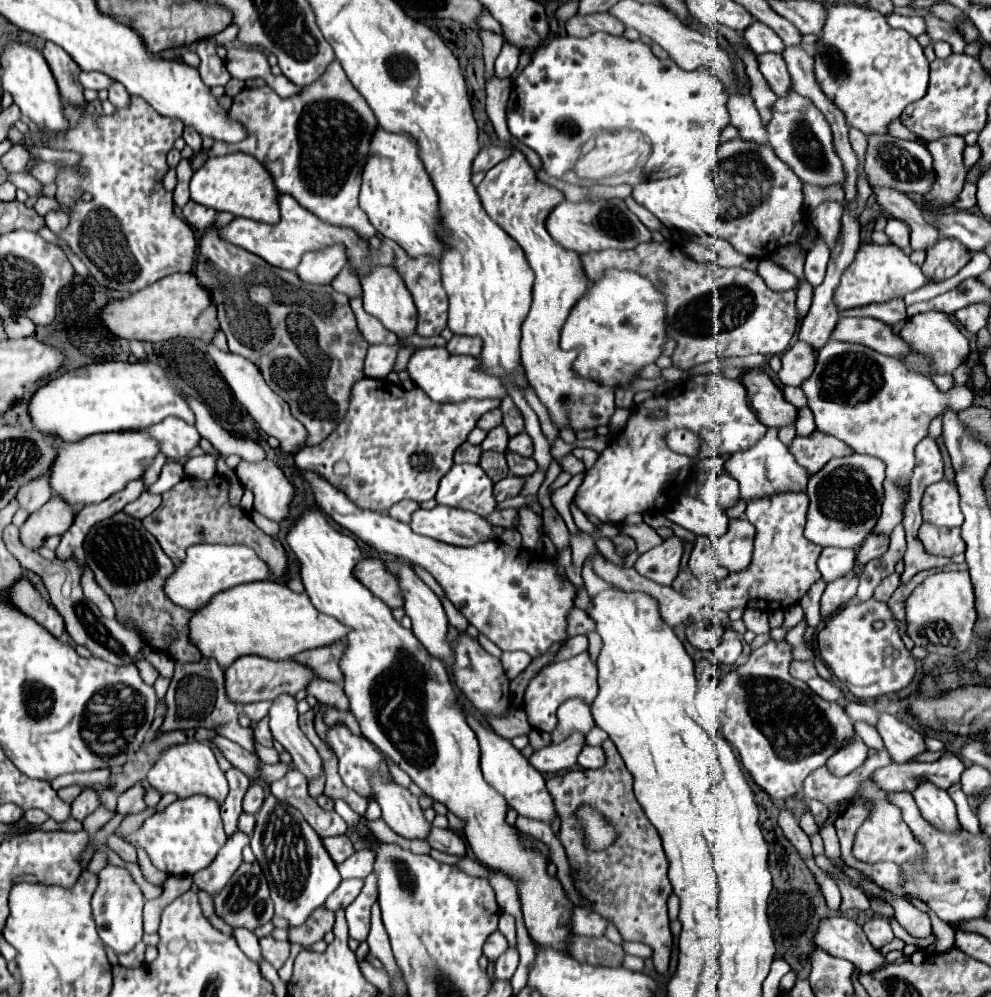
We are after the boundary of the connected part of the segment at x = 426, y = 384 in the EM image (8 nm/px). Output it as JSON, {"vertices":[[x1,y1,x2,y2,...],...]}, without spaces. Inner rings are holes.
{"vertices":[[421,348,421,350,417,350,411,356,407,370,409,370,413,382,435,402,463,402,463,400,469,400,469,398,503,400,507,396,507,390,503,388,501,380,483,372,479,358,475,358,475,356,453,356,445,348]]}

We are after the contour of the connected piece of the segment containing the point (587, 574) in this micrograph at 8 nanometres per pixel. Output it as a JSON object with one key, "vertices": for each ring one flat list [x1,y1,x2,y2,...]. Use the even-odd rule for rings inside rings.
{"vertices":[[589,562,583,566,583,580,585,580,585,588,587,588,587,594,591,596,591,598,595,598,601,590,607,590,607,588,611,588,611,584,607,584,605,580,601,580,599,576,595,576,595,572,591,570,591,566,589,566]]}

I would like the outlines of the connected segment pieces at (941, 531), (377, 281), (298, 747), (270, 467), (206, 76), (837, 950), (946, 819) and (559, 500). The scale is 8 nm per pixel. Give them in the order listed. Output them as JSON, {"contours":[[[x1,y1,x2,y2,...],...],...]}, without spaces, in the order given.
{"contours":[[[923,524,919,530,919,540,927,548,927,552,937,556,955,556,965,552,965,542,961,538,959,528,935,528,931,524]],[[377,266,377,268,373,268,369,276,361,278,361,286,363,286,363,306,365,306,365,310,371,316,379,318,381,324,387,330,395,332,397,338,401,338,401,340,405,340,405,338,415,334,417,308,413,304,411,294,407,292,401,276,395,272,395,268,391,268,391,266]],[[289,694,277,696,269,710,271,716,271,732,273,738,291,754,295,768,307,778,307,782,315,780,323,772,323,762,315,746,307,740,297,724,297,700]],[[271,460,241,462,235,474,241,484,255,494,255,512,273,522,283,522,289,516,295,488,279,466,275,466]],[[211,36,197,42,197,56,201,58,199,74,207,86,226,86,231,80,231,74,227,71,225,62,217,56,215,42]],[[829,916,823,920,815,944,831,956,853,962,859,972,875,972,887,964,885,956,871,946,861,926,849,918]],[[919,784,919,788,913,792,915,802,921,810,921,816,935,826,937,830,949,832,949,834,957,834,961,824,957,820,957,810,955,810,955,802,951,800,951,796,941,790,935,788,933,784]],[[585,472,573,476,569,484,565,484,563,488,559,488,559,490,555,490,555,492,551,494,551,502,553,502,553,506,559,510,559,514,563,516,563,520,565,520,565,524,567,524,567,528,569,528,571,534,577,532,577,526,575,526,573,516,571,516,571,512,569,512,569,504,571,504,571,500,573,500,573,494,579,490,577,486,581,486,581,482,583,482,583,476,585,476]]]}

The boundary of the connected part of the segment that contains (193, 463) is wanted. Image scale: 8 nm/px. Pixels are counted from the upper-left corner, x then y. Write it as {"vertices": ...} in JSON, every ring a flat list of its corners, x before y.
{"vertices":[[205,454,189,458,185,462,185,474,191,478,203,478,209,480,211,476,215,476,217,472,216,456,212,454]]}

